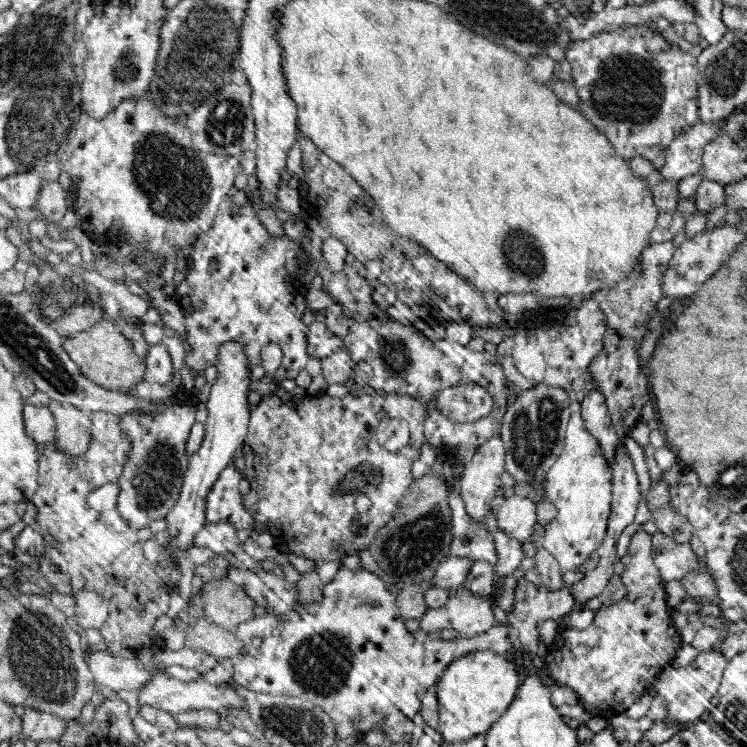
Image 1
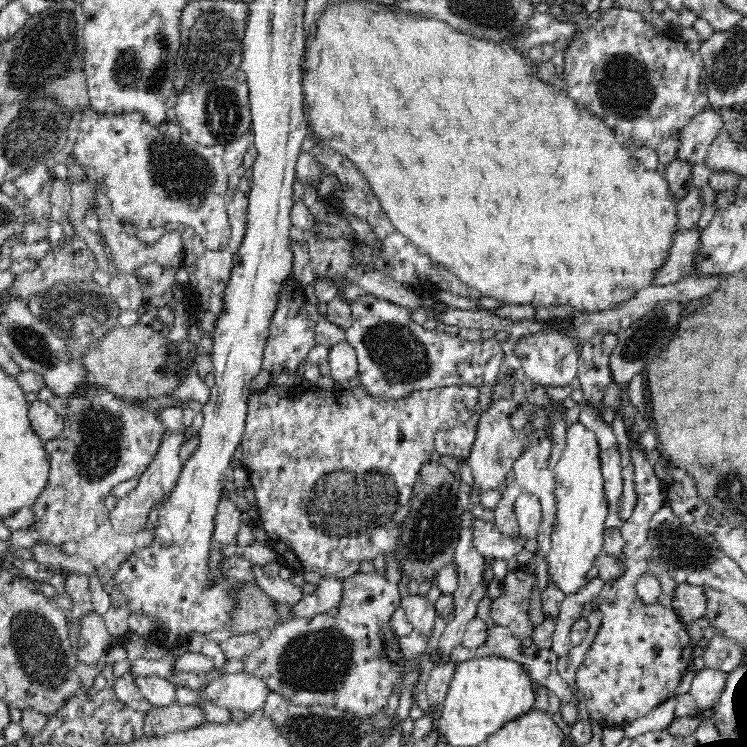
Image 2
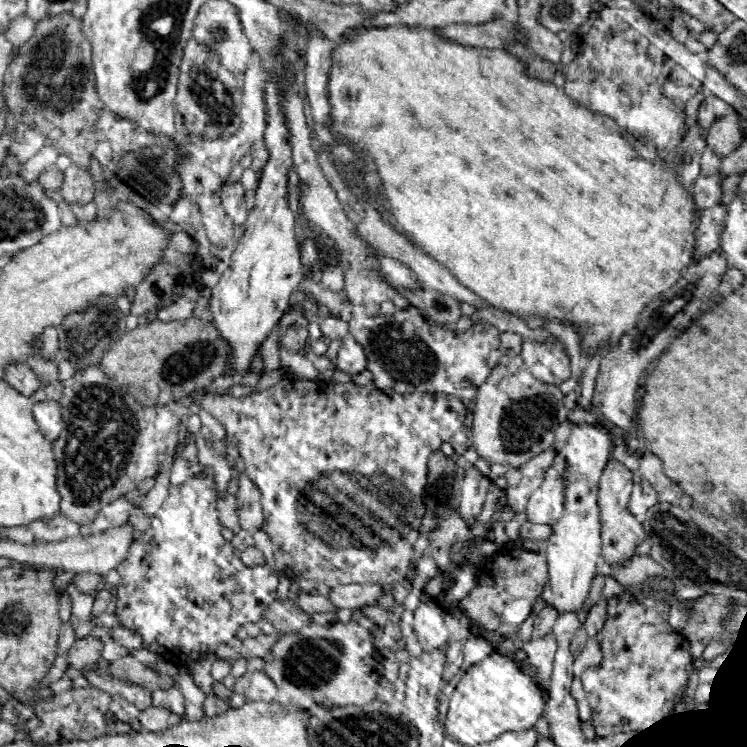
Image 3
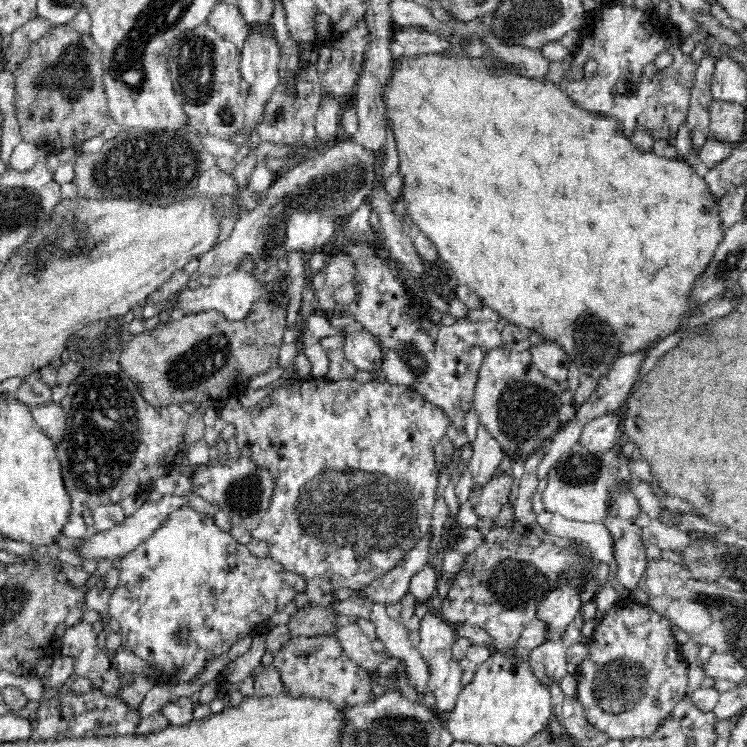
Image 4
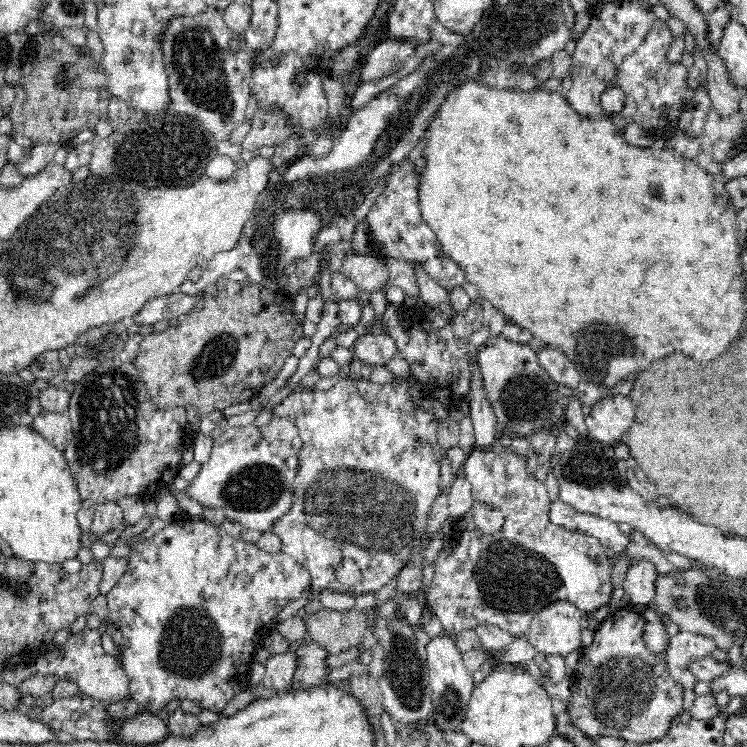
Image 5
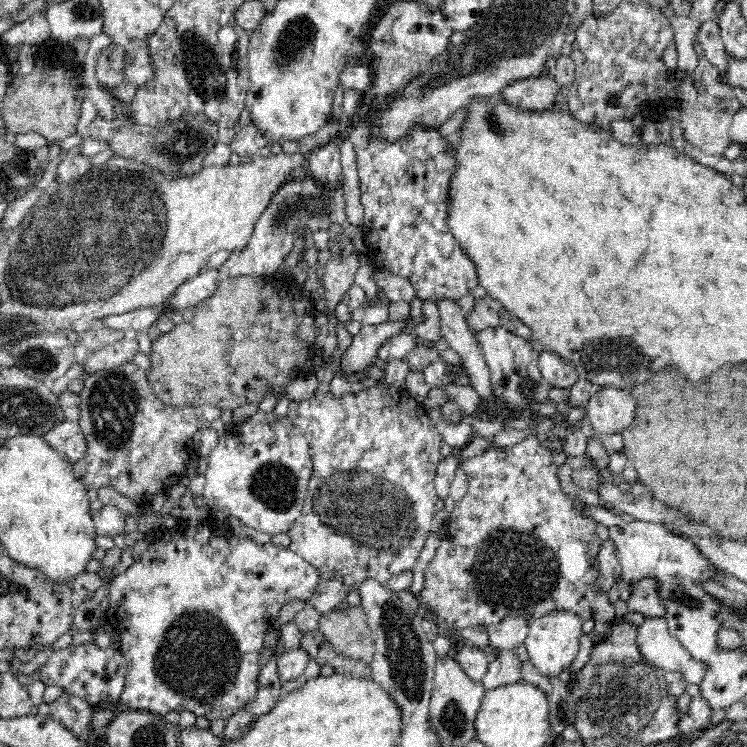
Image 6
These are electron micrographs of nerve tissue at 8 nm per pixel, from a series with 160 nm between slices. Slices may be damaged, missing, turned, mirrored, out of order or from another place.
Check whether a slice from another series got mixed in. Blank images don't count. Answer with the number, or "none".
none

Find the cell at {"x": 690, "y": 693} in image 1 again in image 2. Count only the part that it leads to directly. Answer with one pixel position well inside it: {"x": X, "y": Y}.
{"x": 707, "y": 688}

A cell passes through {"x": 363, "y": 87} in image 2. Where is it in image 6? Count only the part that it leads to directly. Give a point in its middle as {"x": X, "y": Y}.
{"x": 627, "y": 260}

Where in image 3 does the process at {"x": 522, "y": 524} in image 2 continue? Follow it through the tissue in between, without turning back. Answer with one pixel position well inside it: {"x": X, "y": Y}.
{"x": 547, "y": 505}

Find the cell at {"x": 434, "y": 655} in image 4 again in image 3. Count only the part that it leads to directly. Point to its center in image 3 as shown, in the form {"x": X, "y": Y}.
{"x": 429, "y": 626}

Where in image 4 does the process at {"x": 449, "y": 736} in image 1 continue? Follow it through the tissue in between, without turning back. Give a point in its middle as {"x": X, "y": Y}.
{"x": 505, "y": 705}

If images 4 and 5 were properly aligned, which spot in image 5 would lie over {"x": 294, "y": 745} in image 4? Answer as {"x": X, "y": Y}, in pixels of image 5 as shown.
{"x": 294, "y": 745}

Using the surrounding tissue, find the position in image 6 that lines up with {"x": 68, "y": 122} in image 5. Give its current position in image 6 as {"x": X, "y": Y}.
{"x": 68, "y": 122}

